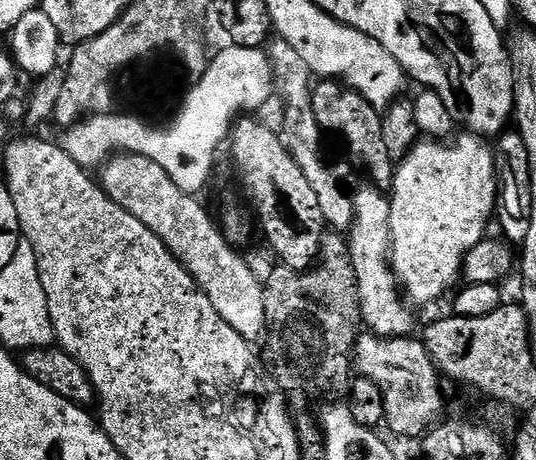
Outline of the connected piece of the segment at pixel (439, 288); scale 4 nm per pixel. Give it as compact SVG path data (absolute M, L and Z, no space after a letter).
M460 136L449 142L418 142L394 173L394 187L389 193L390 266L411 305L434 304L445 292L453 293L459 287L466 255L487 235L486 227L492 224L496 212L500 193L494 149L481 136Z

